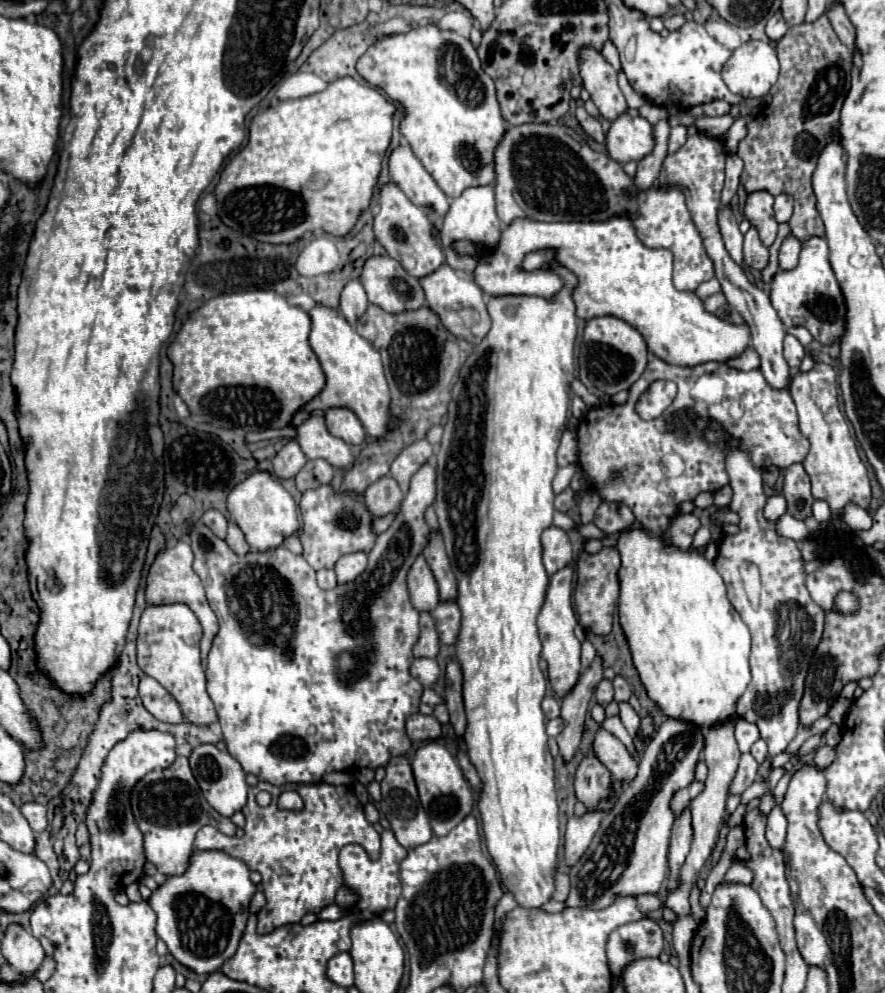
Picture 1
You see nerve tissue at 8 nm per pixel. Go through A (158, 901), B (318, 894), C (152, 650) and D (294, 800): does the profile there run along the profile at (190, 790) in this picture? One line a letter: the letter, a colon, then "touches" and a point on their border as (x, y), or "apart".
A: touches (186, 868)
B: touches (215, 828)
C: apart
D: apart

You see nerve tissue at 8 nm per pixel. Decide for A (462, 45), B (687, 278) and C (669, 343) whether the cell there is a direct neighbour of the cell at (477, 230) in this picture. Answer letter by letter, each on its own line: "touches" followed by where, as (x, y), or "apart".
A: touches (472, 186)
B: touches (495, 208)
C: touches (478, 247)

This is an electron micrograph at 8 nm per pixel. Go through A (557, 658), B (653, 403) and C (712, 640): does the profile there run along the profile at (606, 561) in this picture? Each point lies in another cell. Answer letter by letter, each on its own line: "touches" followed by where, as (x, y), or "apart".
A: touches (573, 604)
B: apart
C: touches (618, 577)

